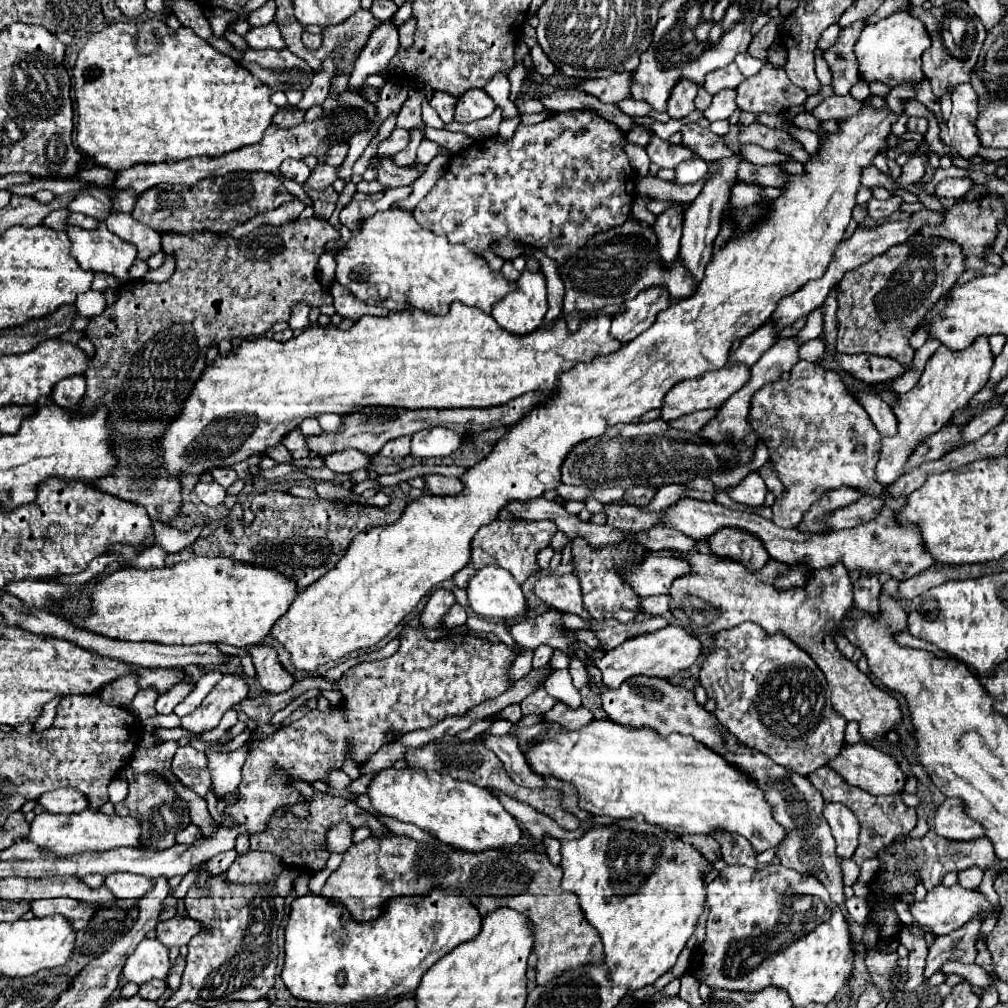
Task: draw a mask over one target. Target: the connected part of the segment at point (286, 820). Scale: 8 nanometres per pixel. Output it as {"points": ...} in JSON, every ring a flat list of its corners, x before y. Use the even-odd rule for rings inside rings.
{"points":[[296,781,294,787,306,797,306,803,310,805,310,817,308,819,298,819,292,813,276,809,274,815,270,817,268,829,264,833,260,833,260,835,252,835,252,841,250,841,252,845,250,847,254,851,274,853,274,855,278,855,282,859,282,863,286,867,292,867,292,869,306,867,310,871,320,871,320,869,324,869,324,865,328,861,328,853,324,849,324,841,326,841,326,831,328,831,328,827,332,823,348,821,354,827,368,825,372,829,374,837,382,837,386,833,386,827,380,825,380,821,374,815,370,815,368,811,360,809,354,801,344,799,344,797,334,797,334,795,328,795,328,793,318,793,318,791,312,789,312,785,302,783,302,781]]}

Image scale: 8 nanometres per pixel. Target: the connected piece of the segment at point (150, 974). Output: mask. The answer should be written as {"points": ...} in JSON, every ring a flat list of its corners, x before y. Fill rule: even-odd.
{"points":[[142,939,124,965,124,977,136,985,150,979,166,979,168,971,168,949,158,939]]}

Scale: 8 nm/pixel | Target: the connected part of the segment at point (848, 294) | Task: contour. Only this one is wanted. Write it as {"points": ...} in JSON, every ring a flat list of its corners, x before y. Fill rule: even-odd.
{"points":[[914,235,908,243,894,245,884,255,844,273,838,285,838,353,894,357,910,369,914,349,908,347,908,339,914,327,962,273,964,255,956,243,922,235]]}

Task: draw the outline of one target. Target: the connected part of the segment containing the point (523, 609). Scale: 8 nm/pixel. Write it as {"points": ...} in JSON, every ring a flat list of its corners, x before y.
{"points":[[488,565,480,569,466,589,472,609,482,617,498,617,504,621,522,617,528,613,526,597,520,585,510,577,510,571]]}

